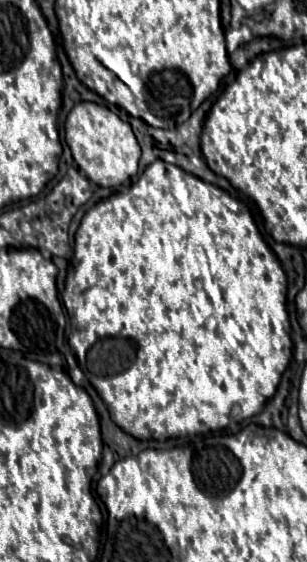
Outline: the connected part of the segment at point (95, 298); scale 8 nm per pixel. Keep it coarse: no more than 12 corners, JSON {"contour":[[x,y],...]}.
{"contour":[[157,159],[85,213],[69,345],[139,441],[291,355],[249,209]]}

